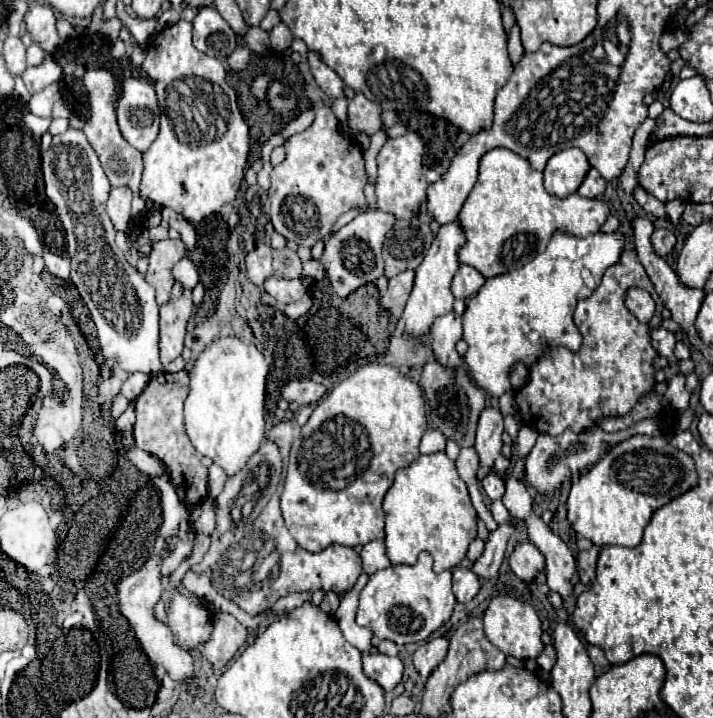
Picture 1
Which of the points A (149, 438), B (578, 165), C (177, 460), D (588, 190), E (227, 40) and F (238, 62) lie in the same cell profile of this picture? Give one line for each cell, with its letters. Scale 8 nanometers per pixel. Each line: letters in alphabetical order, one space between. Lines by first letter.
A C
B
D
E
F

